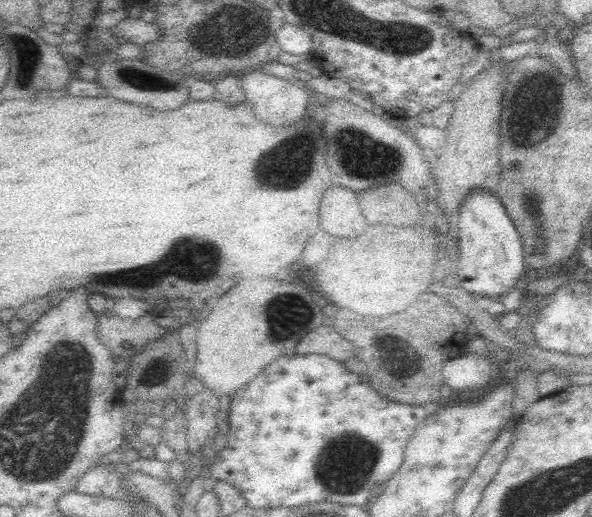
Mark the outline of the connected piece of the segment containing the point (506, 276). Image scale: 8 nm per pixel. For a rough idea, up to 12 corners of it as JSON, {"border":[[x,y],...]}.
{"border":[[475,191],[457,218],[462,288],[510,294],[527,274],[497,195]]}

